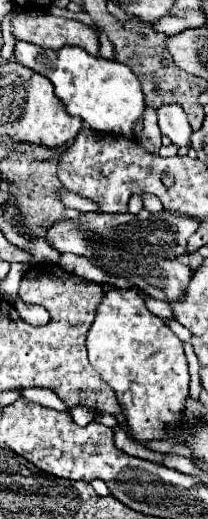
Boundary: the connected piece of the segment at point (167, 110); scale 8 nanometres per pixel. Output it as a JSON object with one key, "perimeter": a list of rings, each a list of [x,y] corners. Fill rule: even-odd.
{"perimeter":[[[167,103],[157,109],[157,121],[159,129],[163,135],[171,139],[171,143],[179,147],[189,145],[189,135],[191,135],[191,125],[187,121],[187,115],[181,105],[177,103]]]}

